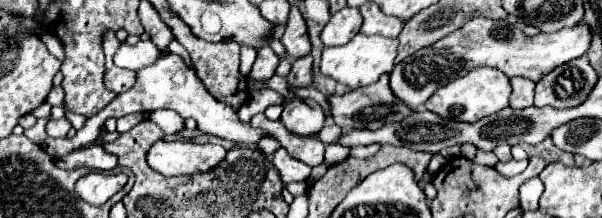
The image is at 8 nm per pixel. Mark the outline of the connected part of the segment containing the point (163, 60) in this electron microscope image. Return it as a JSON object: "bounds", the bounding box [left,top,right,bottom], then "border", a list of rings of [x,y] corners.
{"bounds":[43,53,265,157],"border":[[[163,53],[157,63],[137,71],[137,83],[117,95],[101,113],[93,115],[87,119],[85,127],[79,129],[75,133],[73,139],[47,139],[43,143],[43,149],[53,155],[53,157],[63,157],[67,153],[71,153],[73,149],[77,147],[83,147],[83,145],[91,145],[95,143],[97,139],[97,133],[99,133],[99,127],[105,123],[105,119],[109,117],[125,117],[129,113],[153,113],[155,109],[173,109],[177,111],[181,117],[193,117],[199,125],[199,131],[203,133],[209,133],[209,135],[215,135],[215,137],[221,137],[221,139],[227,139],[227,141],[233,141],[233,143],[245,143],[245,145],[257,145],[257,141],[265,135],[265,131],[261,129],[253,129],[251,125],[245,125],[237,119],[237,113],[235,109],[231,109],[229,105],[223,105],[221,101],[215,101],[215,97],[211,97],[211,93],[207,93],[205,85],[199,81],[195,69],[191,69],[183,57],[175,55],[175,53]]]}

